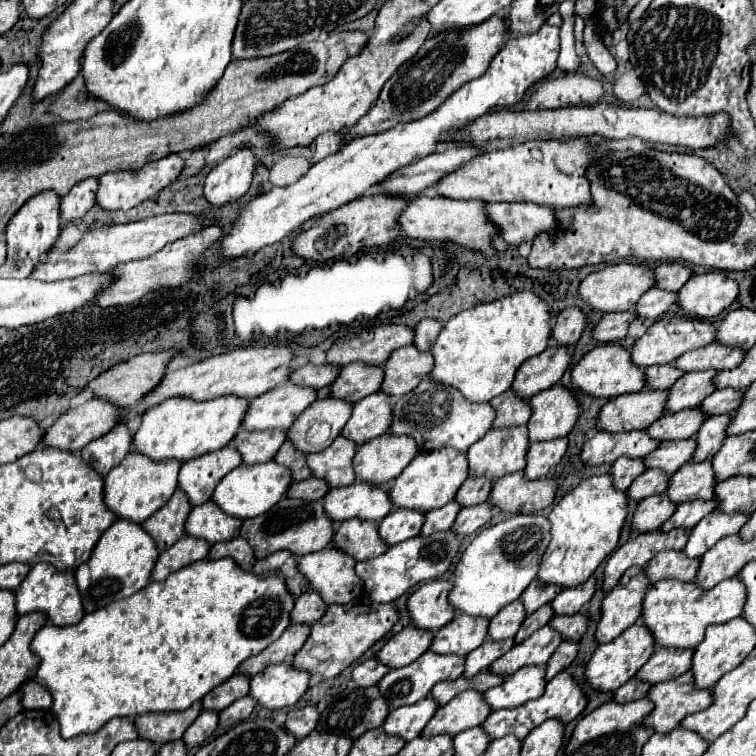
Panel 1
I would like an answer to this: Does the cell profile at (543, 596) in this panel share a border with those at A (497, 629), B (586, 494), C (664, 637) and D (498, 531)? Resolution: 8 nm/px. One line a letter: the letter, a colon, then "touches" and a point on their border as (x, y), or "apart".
A: touches (524, 605)
B: touches (549, 584)
C: apart
D: touches (526, 587)

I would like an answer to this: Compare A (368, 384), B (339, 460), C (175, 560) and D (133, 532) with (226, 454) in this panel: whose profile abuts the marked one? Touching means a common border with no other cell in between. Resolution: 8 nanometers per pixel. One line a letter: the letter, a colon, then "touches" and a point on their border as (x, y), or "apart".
A: apart
B: apart
C: apart
D: apart

